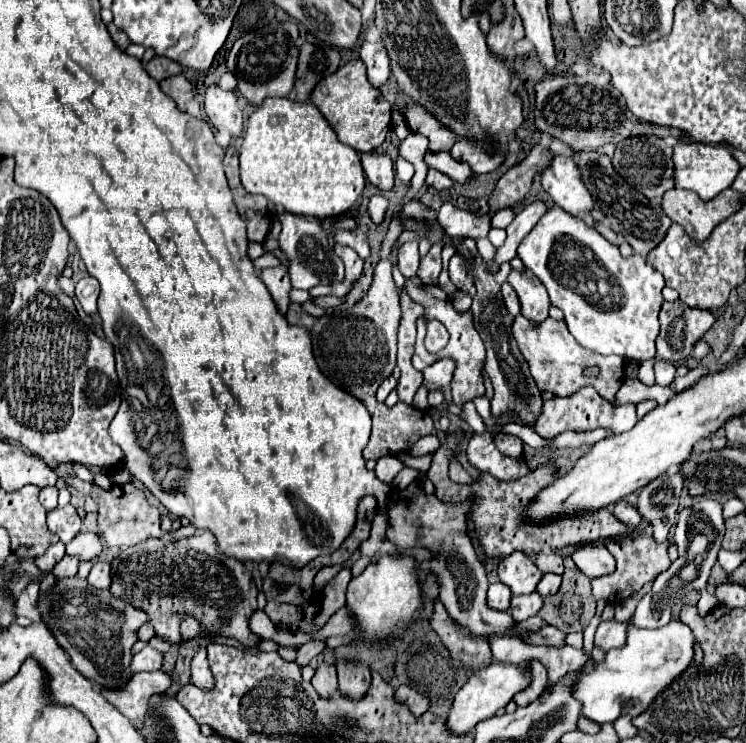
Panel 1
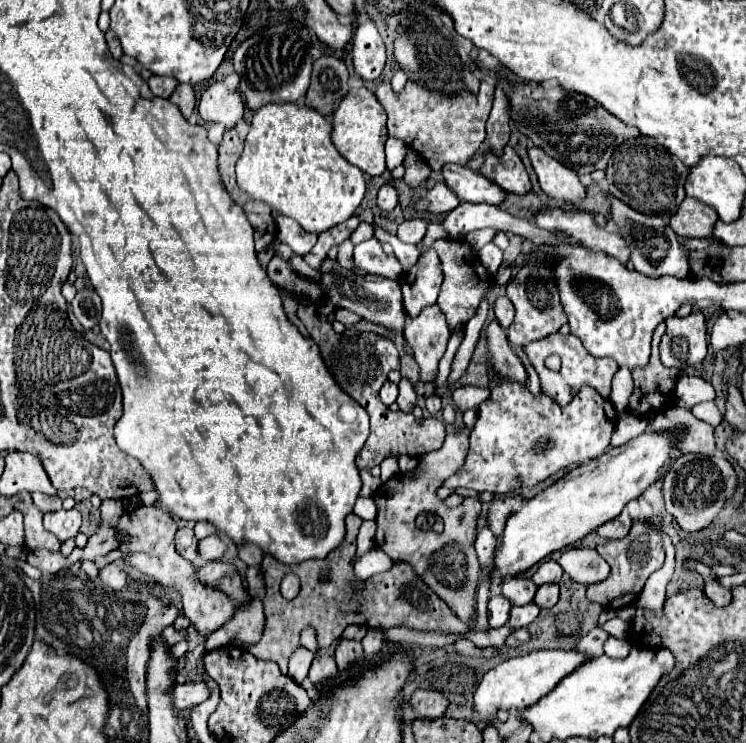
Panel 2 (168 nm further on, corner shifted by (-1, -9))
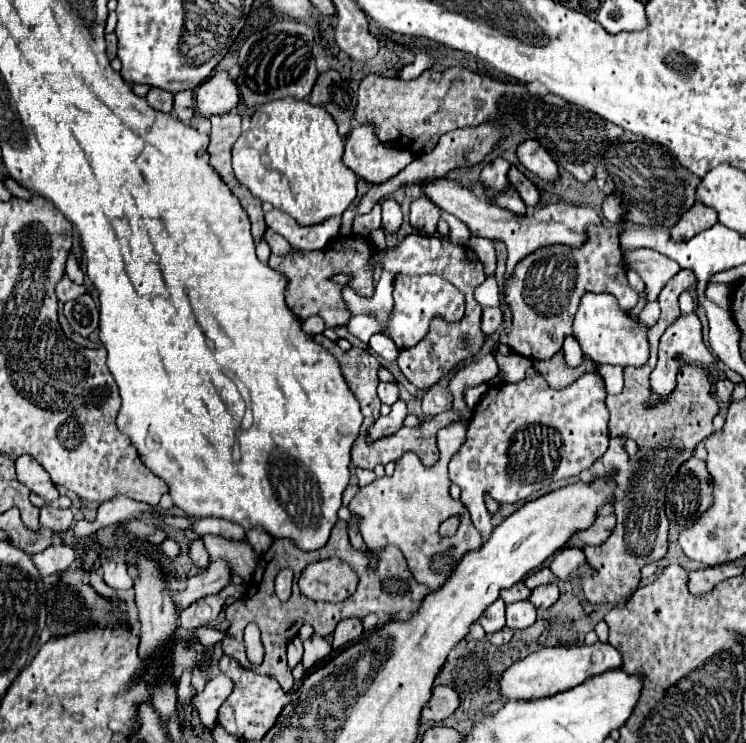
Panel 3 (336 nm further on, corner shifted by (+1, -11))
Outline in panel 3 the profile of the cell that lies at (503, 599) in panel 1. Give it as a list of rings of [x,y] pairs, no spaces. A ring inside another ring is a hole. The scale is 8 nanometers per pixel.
[[[497,599],[493,605],[489,605],[487,611],[481,615],[479,623],[483,625],[487,635],[501,631],[505,627],[505,603],[503,603],[503,599]]]

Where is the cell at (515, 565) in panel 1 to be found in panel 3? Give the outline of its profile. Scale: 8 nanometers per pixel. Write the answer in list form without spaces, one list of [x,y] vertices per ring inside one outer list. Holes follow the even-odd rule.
[[[519,581],[517,585],[513,585],[513,587],[509,587],[509,589],[505,589],[505,591],[501,591],[501,599],[505,601],[505,603],[517,603],[517,601],[523,601],[523,599],[527,599],[531,595],[531,591]]]

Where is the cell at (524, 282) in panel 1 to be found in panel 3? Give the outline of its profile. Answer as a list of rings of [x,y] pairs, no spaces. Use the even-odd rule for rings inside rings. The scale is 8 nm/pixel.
[[[589,225],[583,247],[543,247],[515,265],[511,279],[505,281],[505,301],[511,307],[513,325],[507,335],[499,337],[499,343],[509,345],[513,353],[531,361],[551,359],[561,349],[563,339],[573,335],[573,317],[585,293],[611,293],[623,311],[631,311],[639,301],[639,293],[627,283],[619,229],[615,225]]]

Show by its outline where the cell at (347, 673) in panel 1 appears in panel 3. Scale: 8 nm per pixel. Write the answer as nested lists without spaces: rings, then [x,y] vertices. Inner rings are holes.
[[[357,617],[343,619],[333,633],[333,649],[339,651],[339,649],[347,647],[347,643],[355,643],[361,637],[363,637],[363,621]]]

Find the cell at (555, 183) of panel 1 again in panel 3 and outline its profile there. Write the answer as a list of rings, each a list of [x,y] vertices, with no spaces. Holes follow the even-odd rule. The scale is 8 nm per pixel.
[[[527,139],[517,147],[517,159],[527,171],[545,181],[555,181],[559,175],[557,163],[553,163],[549,151],[545,151],[545,147],[541,147],[535,139]]]

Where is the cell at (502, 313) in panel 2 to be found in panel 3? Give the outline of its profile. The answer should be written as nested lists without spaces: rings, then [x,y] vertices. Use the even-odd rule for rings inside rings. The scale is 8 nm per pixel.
[[[483,307],[483,317],[481,317],[481,331],[483,335],[491,335],[503,321],[503,315],[501,315],[501,309],[495,307],[495,309],[489,309],[489,307]]]

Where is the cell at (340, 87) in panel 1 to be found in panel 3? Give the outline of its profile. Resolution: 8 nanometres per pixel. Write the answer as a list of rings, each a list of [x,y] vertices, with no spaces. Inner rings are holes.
[[[357,125],[345,143],[343,163],[367,183],[381,183],[395,177],[409,161],[417,159],[411,151],[387,149],[371,125]]]

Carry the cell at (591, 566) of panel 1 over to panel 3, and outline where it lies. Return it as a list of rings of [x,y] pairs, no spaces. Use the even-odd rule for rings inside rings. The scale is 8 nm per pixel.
[[[565,547],[551,561],[551,571],[557,579],[567,581],[567,579],[573,579],[573,577],[589,575],[591,567],[585,563],[585,555],[581,553],[581,549]]]

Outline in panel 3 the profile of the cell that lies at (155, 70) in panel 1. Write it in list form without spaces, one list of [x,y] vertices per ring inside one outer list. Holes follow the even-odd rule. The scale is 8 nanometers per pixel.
[[[149,89],[147,93],[147,103],[157,109],[157,111],[163,111],[163,113],[171,113],[173,109],[173,95],[169,91],[163,91],[163,89]]]

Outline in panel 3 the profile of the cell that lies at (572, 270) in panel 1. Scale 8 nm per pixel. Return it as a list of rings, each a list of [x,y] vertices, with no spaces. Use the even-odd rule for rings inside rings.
[[[583,295],[579,311],[575,315],[573,331],[577,335],[577,341],[587,357],[591,357],[597,363],[611,363],[611,365],[645,365],[649,359],[649,347],[647,347],[647,327],[637,319],[629,317],[625,311],[617,307],[617,299],[613,295]]]

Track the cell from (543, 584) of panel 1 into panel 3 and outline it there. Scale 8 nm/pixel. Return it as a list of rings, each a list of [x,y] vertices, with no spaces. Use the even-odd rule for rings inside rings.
[[[549,583],[549,585],[541,585],[541,587],[533,589],[533,593],[531,593],[531,597],[529,597],[529,601],[531,601],[535,607],[543,607],[543,609],[551,607],[557,599],[559,599],[559,589],[557,589],[555,583],[553,583],[553,585],[551,585],[551,583]]]

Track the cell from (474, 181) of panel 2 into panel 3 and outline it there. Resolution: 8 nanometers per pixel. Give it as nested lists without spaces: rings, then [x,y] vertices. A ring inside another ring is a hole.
[[[509,187],[505,193],[497,195],[495,205],[499,205],[501,209],[507,209],[507,211],[515,211],[515,215],[525,215],[527,213],[527,207],[525,207],[525,203],[519,197],[515,187]]]

